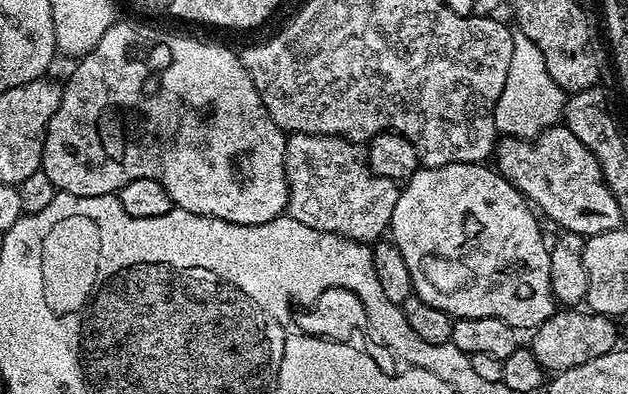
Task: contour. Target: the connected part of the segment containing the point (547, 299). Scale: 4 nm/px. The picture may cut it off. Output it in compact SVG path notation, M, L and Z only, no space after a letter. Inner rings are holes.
M481 163L419 166L416 174L399 190L388 235L411 274L413 294L418 295L420 301L428 301L432 309L440 309L454 319L496 317L515 329L539 327L554 315L550 249L539 216L493 166Z

